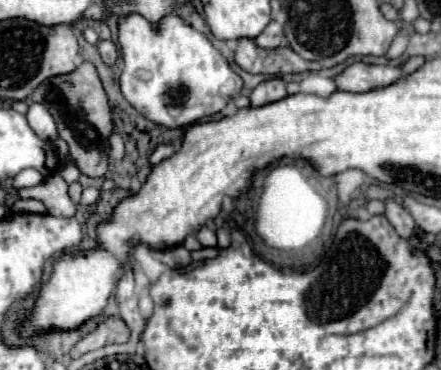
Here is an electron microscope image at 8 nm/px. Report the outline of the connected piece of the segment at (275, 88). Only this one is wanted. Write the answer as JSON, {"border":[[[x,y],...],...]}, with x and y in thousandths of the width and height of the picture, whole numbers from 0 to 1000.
{"border":[[[615,211],[592,222],[574,249],[569,249],[569,286],[601,286],[610,276],[628,276],[651,259],[646,222],[637,211]]]}

